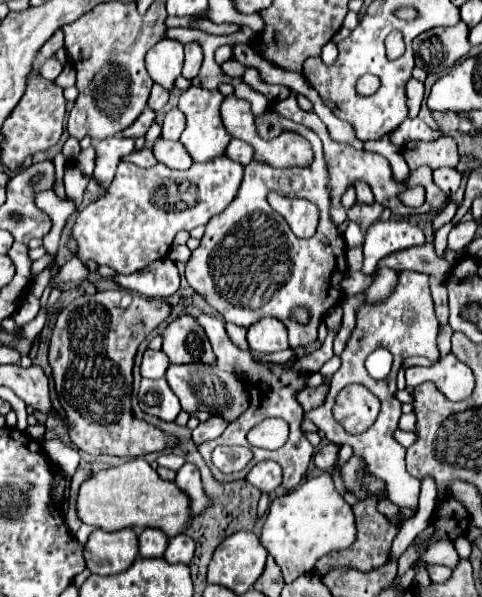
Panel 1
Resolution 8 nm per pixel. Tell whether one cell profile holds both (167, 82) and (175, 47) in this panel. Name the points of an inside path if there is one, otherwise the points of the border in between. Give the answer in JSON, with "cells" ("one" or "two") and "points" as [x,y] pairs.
{"cells":"one","points":[[171,65]]}

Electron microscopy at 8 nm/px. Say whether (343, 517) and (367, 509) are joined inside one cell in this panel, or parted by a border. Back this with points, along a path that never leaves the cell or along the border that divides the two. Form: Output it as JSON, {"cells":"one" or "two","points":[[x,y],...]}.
{"cells":"two","points":[[315,571],[318,560],[321,560],[322,556],[326,556],[330,552],[345,550],[356,541],[356,517],[353,506],[344,500],[343,493]]}

